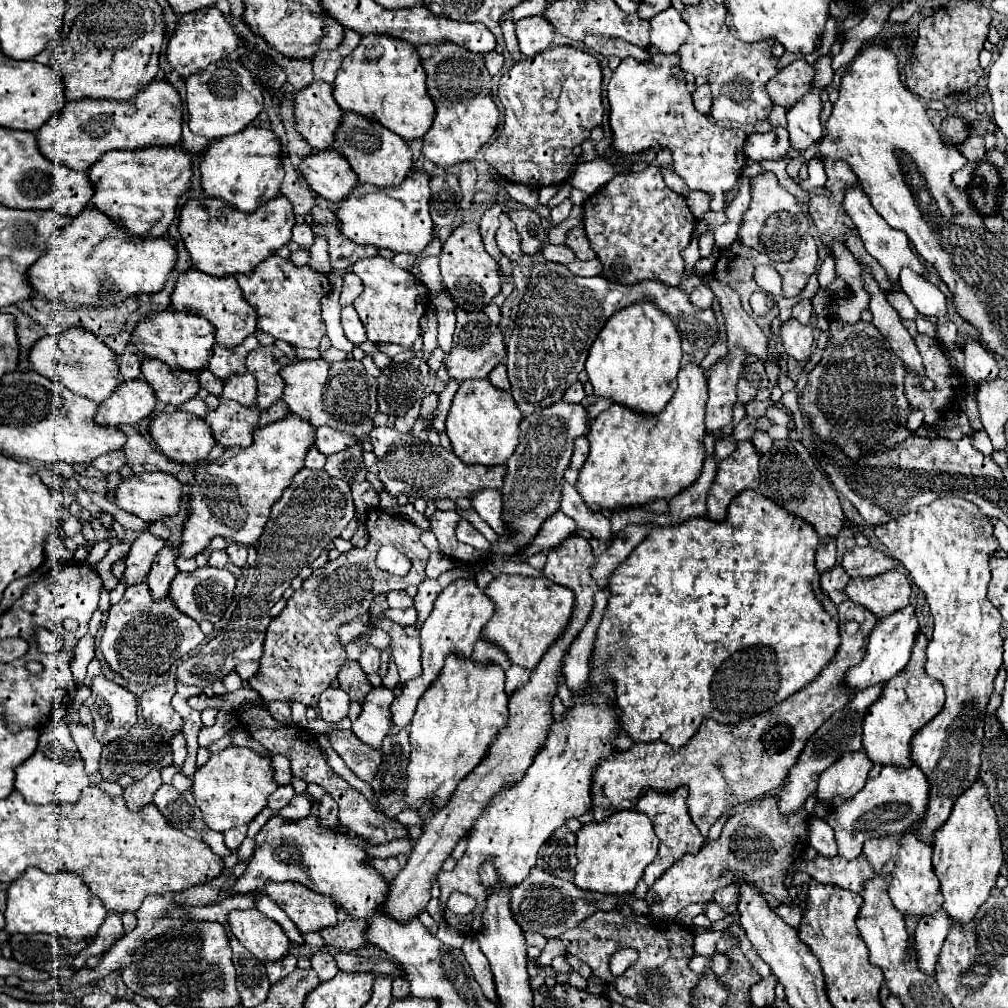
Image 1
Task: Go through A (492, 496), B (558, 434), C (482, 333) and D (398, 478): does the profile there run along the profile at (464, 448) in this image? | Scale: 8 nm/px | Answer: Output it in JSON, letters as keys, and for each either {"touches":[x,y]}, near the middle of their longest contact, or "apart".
{"A":"apart","B":{"touches":[518,440]},"C":{"touches":[474,378]},"D":{"touches":[473,463]}}

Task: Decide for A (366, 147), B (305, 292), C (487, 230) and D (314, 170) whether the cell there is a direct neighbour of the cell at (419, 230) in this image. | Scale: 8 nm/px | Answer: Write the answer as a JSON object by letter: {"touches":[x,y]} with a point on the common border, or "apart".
{"A":{"touches":[388,187]},"B":"apart","C":"apart","D":{"touches":[347,196]}}

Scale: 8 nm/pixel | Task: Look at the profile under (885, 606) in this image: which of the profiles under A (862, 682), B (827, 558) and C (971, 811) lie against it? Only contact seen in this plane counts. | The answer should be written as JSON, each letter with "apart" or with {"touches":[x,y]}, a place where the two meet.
{"A":{"touches":[894,611]},"B":"apart","C":"apart"}

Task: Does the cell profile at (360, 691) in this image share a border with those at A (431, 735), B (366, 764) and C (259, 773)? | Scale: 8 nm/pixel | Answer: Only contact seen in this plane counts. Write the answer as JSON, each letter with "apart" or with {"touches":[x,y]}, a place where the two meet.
{"A":"apart","B":"apart","C":"apart"}

